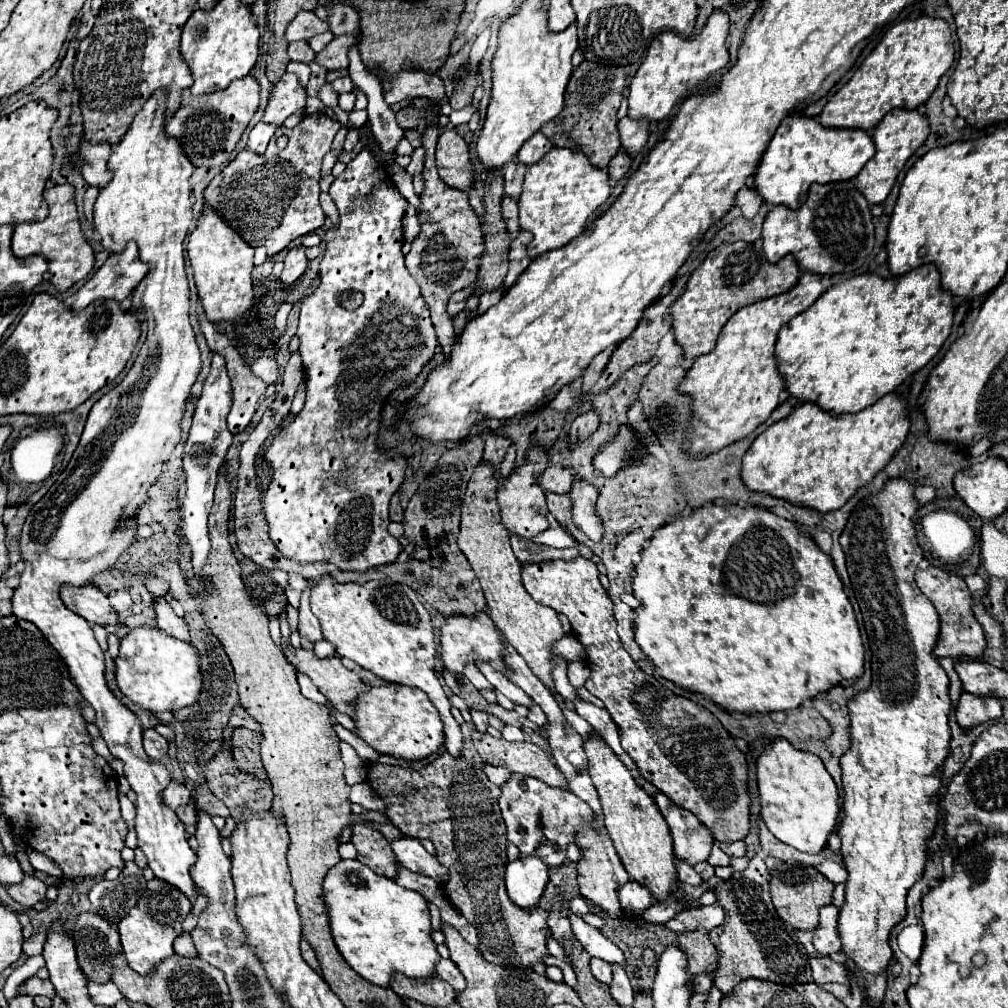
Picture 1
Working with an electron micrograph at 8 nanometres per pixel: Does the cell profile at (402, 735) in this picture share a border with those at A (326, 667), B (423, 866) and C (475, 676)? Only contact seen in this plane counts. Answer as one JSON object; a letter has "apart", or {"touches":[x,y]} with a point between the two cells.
{"A":{"touches":[353,706]},"B":"apart","C":"apart"}

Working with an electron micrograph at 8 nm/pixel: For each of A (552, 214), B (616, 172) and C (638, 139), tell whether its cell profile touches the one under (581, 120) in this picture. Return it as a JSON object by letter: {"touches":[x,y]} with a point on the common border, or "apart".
{"A":{"touches":[584,152]},"B":{"touches":[611,158]},"C":{"touches":[619,134]}}

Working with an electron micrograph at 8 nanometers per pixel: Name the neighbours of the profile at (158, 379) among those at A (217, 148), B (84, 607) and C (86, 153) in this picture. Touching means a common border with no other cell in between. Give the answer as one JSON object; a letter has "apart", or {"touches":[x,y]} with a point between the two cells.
{"A":{"touches":[180,143]},"B":{"touches":[67,607]},"C":{"touches":[108,167]}}

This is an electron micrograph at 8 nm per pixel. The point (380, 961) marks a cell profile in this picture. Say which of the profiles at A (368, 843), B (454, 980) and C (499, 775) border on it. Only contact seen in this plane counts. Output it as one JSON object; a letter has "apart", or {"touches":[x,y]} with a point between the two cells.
{"A":{"touches":[373,870]},"B":{"touches":[434,965]},"C":"apart"}

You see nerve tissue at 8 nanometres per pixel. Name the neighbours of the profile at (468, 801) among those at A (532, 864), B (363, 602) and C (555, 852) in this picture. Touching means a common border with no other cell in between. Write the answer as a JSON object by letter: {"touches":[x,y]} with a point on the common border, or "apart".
{"A":{"touches":[509,896]},"B":{"touches":[451,753]},"C":{"touches":[502,815]}}

